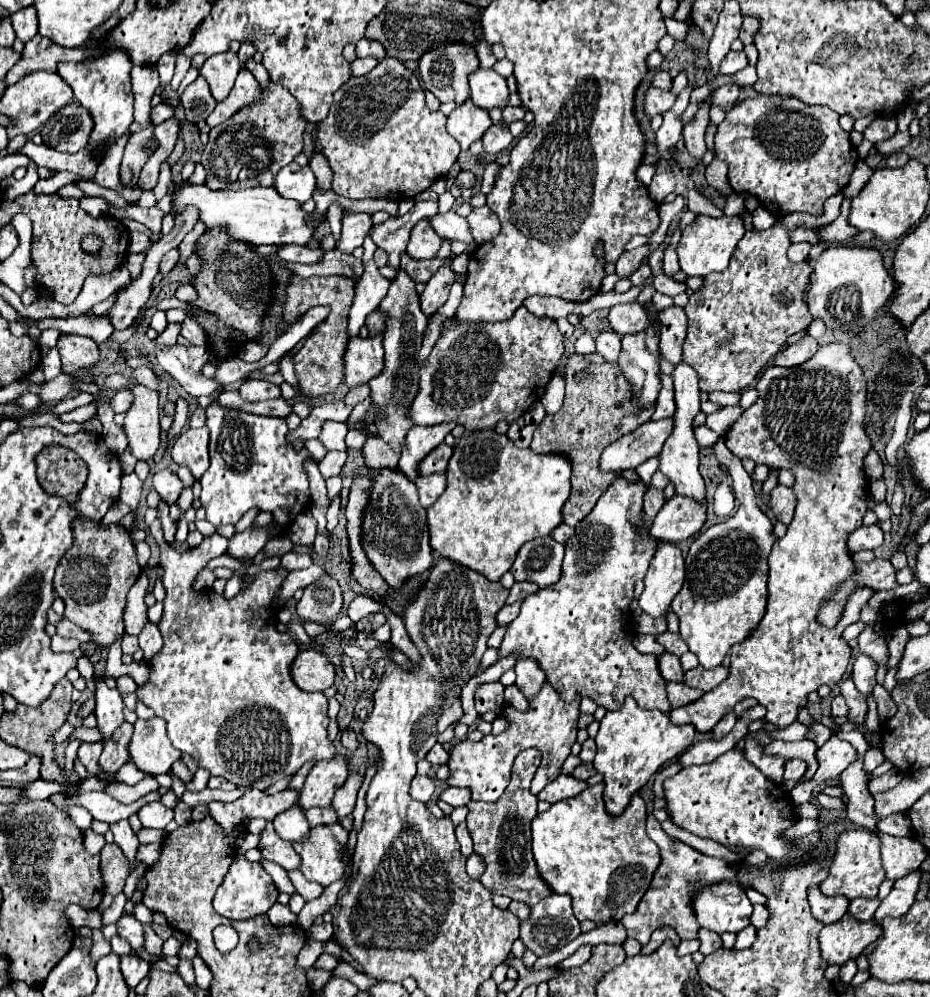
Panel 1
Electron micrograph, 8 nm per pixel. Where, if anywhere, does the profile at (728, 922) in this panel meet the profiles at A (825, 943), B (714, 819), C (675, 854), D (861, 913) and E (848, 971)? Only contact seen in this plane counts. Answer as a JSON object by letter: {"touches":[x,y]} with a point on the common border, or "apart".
{"A":"apart","B":"apart","C":{"touches":[700,890]},"D":"apart","E":"apart"}

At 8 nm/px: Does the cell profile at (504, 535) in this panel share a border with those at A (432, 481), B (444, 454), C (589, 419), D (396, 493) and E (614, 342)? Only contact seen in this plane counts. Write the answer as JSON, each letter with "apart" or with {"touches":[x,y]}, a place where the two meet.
{"A":{"touches":[442,492]},"B":{"touches":[448,460]},"C":{"touches":[569,477]},"D":{"touches":[429,534]},"E":"apart"}

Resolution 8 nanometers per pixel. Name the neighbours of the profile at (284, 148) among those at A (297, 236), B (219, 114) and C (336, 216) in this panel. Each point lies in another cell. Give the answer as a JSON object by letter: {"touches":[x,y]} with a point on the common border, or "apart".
{"A":{"touches":[234,188]},"B":{"touches":[239,109]},"C":"apart"}

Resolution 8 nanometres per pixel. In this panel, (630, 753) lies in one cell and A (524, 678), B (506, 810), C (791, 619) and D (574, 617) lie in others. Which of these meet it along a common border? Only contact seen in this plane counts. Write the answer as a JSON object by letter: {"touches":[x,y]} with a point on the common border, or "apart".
{"A":"apart","B":"apart","C":{"touches":[681,724]},"D":{"touches":[638,705]}}

